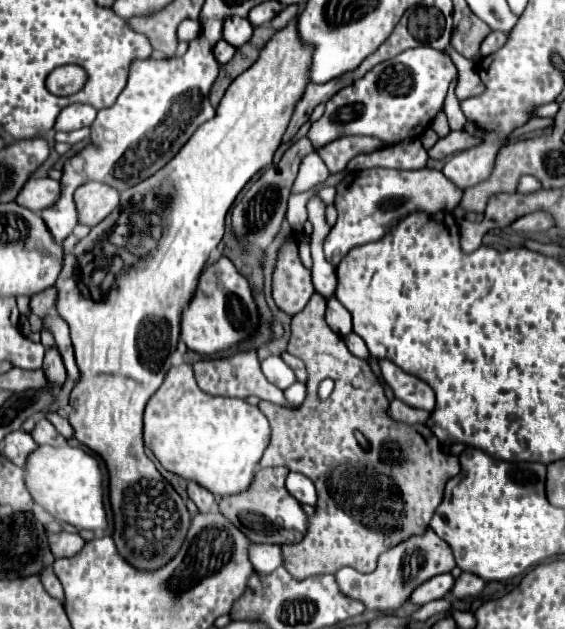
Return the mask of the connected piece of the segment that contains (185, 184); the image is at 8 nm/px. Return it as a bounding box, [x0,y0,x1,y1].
[54,19,314,571]

